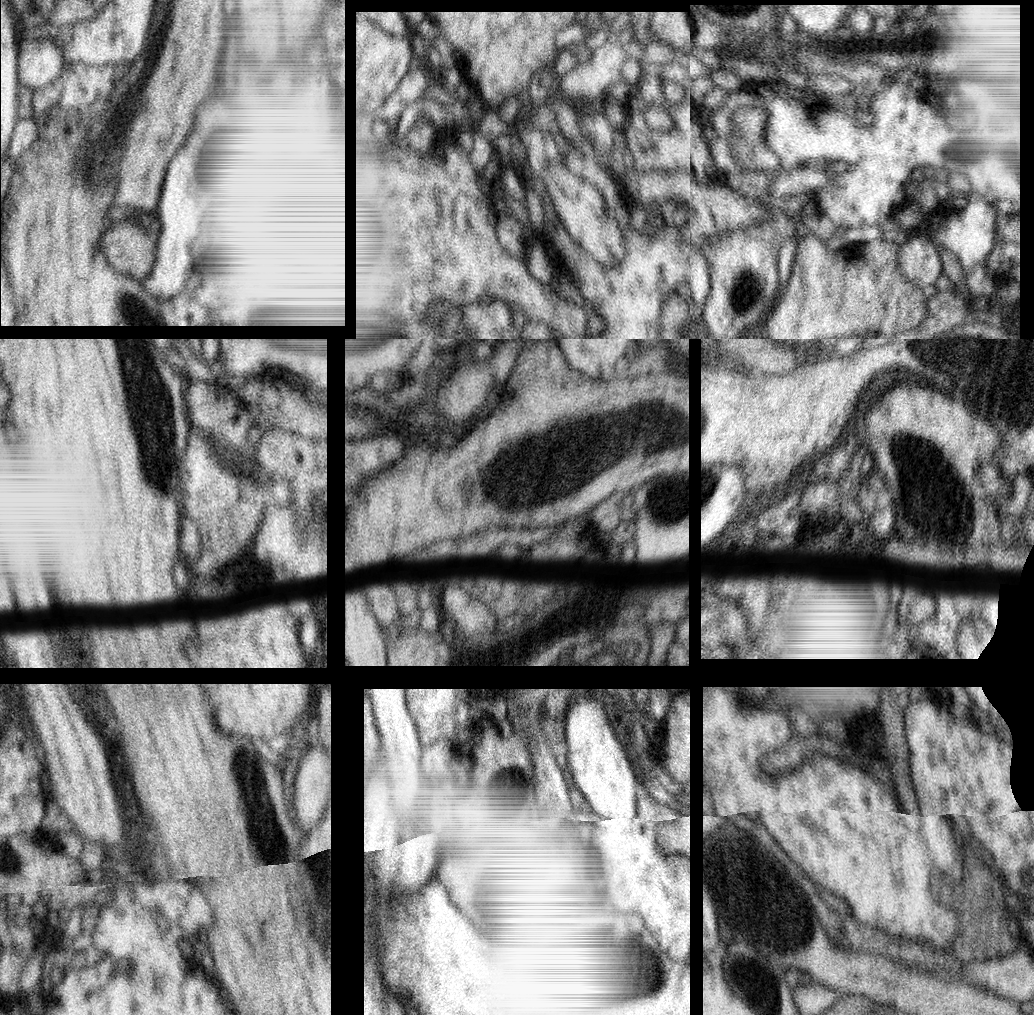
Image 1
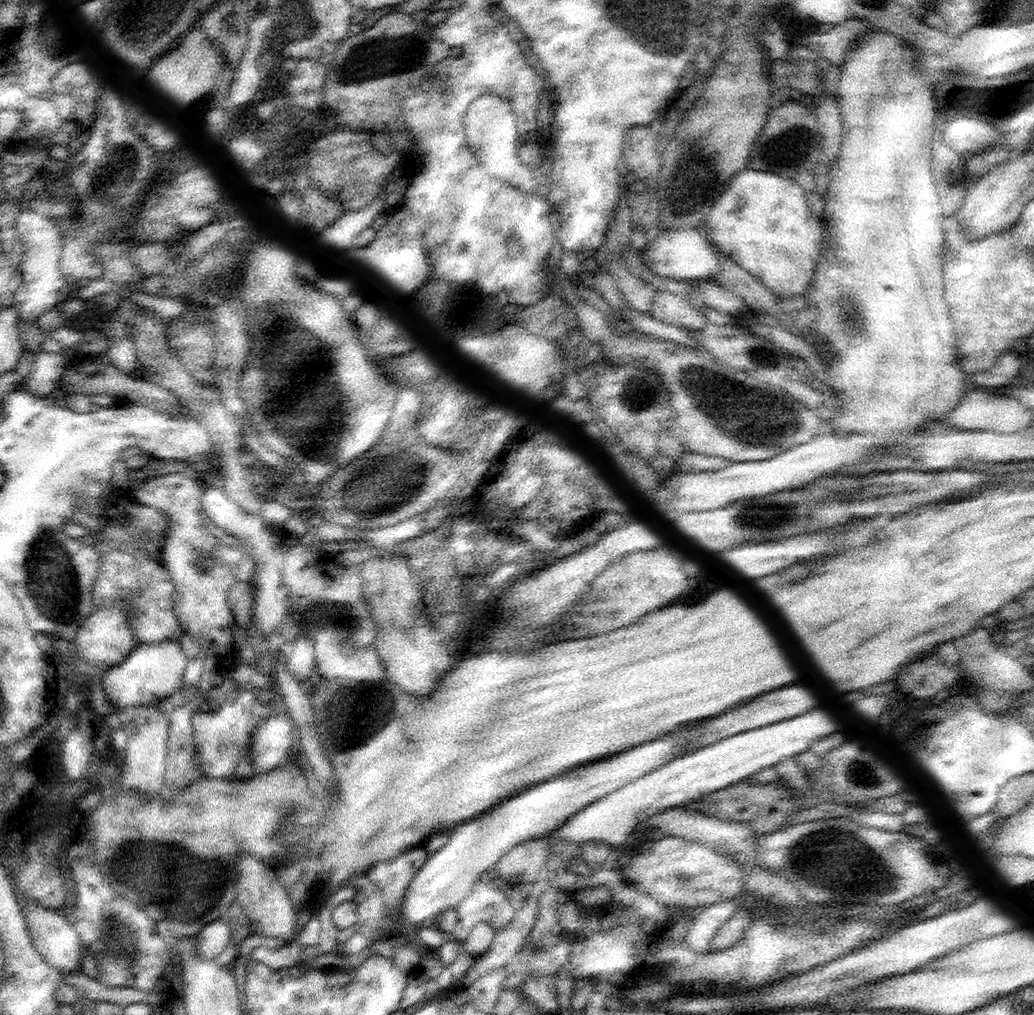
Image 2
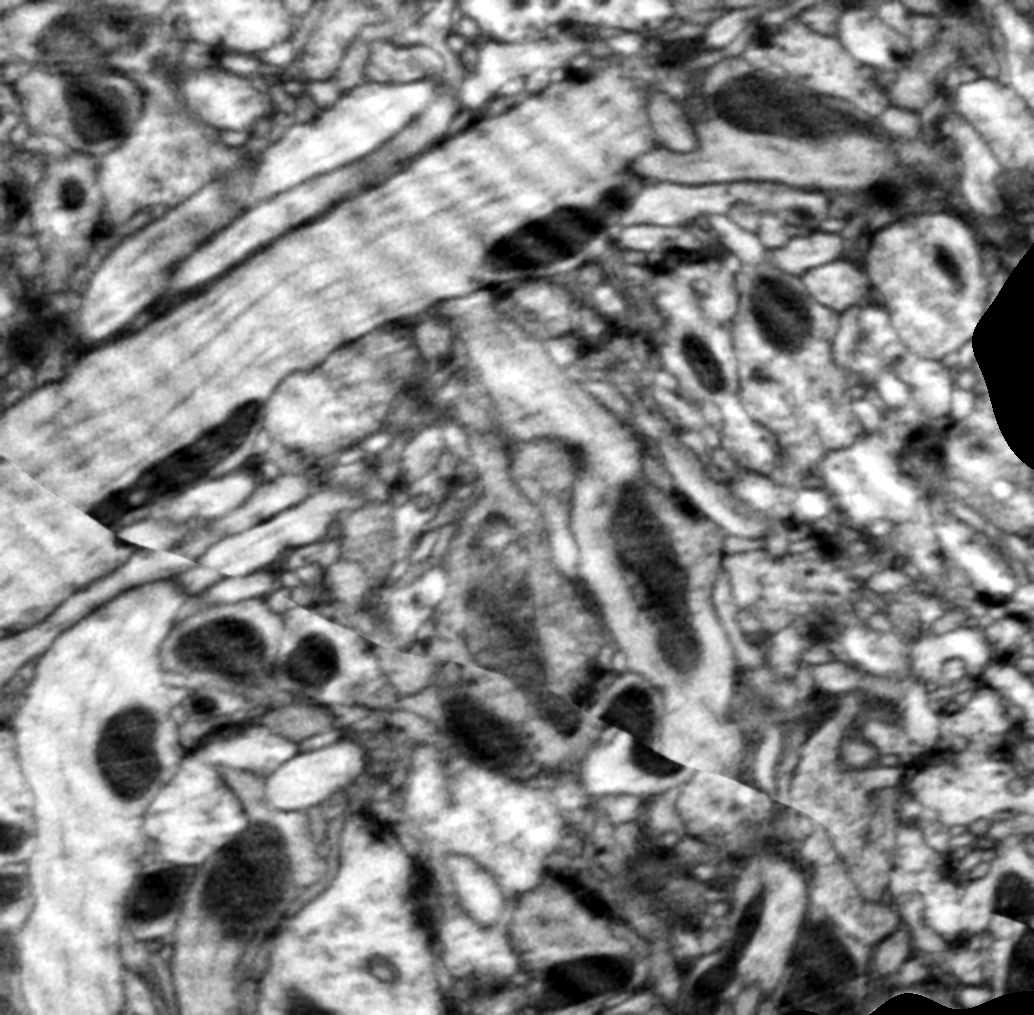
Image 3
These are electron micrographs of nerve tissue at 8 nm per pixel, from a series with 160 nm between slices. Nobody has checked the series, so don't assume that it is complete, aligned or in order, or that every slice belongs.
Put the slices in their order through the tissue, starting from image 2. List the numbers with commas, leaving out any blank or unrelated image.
2, 3, 1

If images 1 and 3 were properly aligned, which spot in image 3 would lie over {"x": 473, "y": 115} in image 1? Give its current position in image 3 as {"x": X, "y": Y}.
{"x": 914, "y": 442}

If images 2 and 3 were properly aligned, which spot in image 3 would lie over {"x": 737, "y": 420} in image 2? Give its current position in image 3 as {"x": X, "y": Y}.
{"x": 237, "y": 641}

